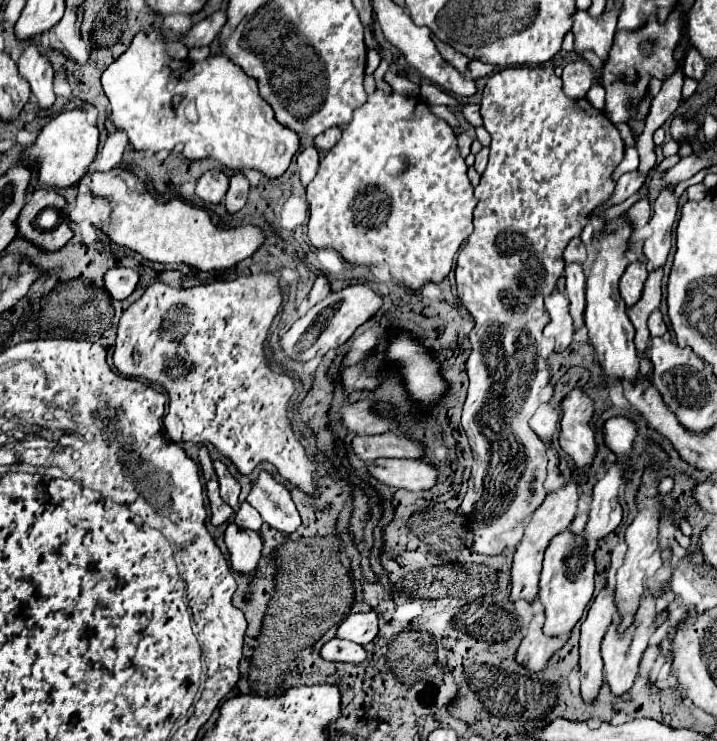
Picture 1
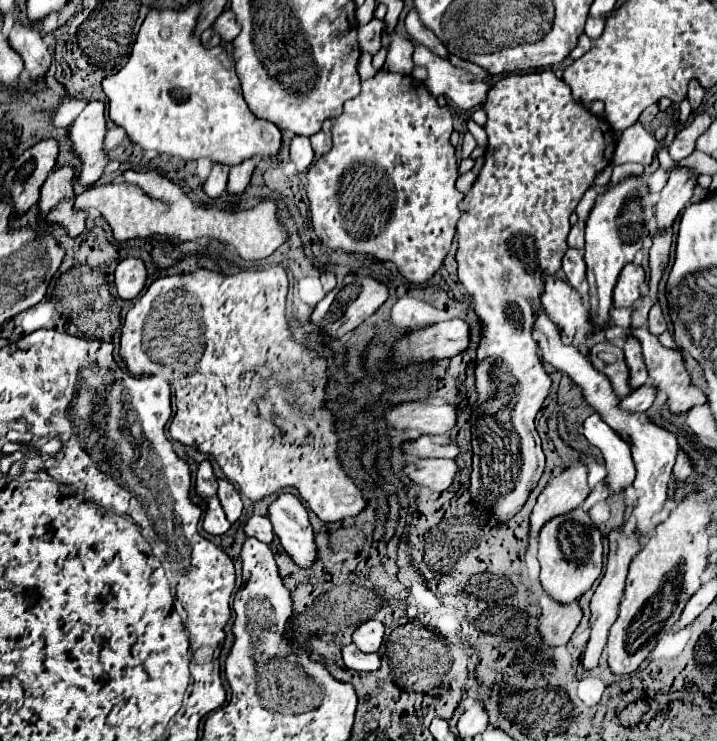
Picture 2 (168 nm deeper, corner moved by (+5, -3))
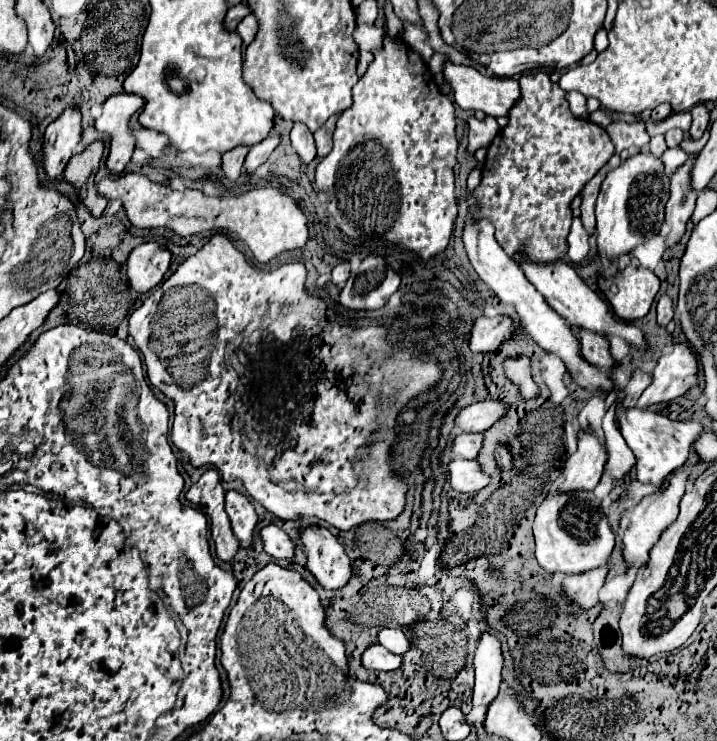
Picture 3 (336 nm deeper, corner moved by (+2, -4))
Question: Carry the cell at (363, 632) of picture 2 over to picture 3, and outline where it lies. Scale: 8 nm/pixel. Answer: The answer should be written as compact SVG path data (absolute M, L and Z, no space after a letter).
M380 629L378 631L378 643L384 645L392 653L406 653L412 647L412 641L404 635L402 629Z

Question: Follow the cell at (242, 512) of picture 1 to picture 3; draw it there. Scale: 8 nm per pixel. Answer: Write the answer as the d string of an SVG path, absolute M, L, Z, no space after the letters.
M274 523L264 525L260 529L260 539L264 543L264 551L272 555L274 559L290 559L294 555L294 543L288 539L288 535L276 527Z

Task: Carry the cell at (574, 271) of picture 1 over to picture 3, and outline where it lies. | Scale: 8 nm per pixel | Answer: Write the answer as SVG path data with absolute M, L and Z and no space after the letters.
M576 217L574 223L572 223L572 231L568 235L568 259L572 263L582 263L586 259L586 255L590 253L590 247L588 247L588 233L584 231L580 219Z

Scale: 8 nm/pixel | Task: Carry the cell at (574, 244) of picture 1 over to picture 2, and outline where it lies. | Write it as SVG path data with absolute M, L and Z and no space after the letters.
M577 222L573 228L571 228L571 232L569 232L569 246L579 246L579 250L581 250L581 246L583 246L583 236L585 236L585 224L581 224L581 222Z

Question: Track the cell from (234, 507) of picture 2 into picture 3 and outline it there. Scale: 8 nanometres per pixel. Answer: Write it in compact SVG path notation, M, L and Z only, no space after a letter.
M226 491L226 513L232 521L232 531L242 547L250 547L252 531L258 523L258 515L246 495L238 491Z

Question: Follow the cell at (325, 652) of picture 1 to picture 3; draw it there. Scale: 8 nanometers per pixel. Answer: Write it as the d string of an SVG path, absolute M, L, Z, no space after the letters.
M378 643L370 645L362 655L362 667L372 669L372 671L394 671L400 665L402 665L402 657L390 653Z

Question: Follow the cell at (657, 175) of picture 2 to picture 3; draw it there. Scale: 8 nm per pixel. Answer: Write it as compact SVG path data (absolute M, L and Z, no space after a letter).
M672 147L672 149L668 149L660 159L664 161L664 171L666 171L666 175L670 177L672 171L676 171L676 167L682 167L682 165L688 161L688 155L686 155L680 147Z

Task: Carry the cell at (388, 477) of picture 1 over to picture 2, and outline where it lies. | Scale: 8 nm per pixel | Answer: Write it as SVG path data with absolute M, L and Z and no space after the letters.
M419 460L417 464L409 464L405 474L419 486L443 492L453 484L453 478L459 474L459 470L461 468L455 460Z

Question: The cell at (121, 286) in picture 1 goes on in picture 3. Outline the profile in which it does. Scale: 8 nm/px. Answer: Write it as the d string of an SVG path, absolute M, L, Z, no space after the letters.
M154 241L138 245L126 263L126 275L130 287L138 293L148 293L154 289L170 265L170 251Z

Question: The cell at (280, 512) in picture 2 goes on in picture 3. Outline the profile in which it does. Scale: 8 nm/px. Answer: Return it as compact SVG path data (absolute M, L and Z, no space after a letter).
M324 527L300 529L298 539L306 553L306 567L324 589L338 589L350 579L350 559L338 539Z

